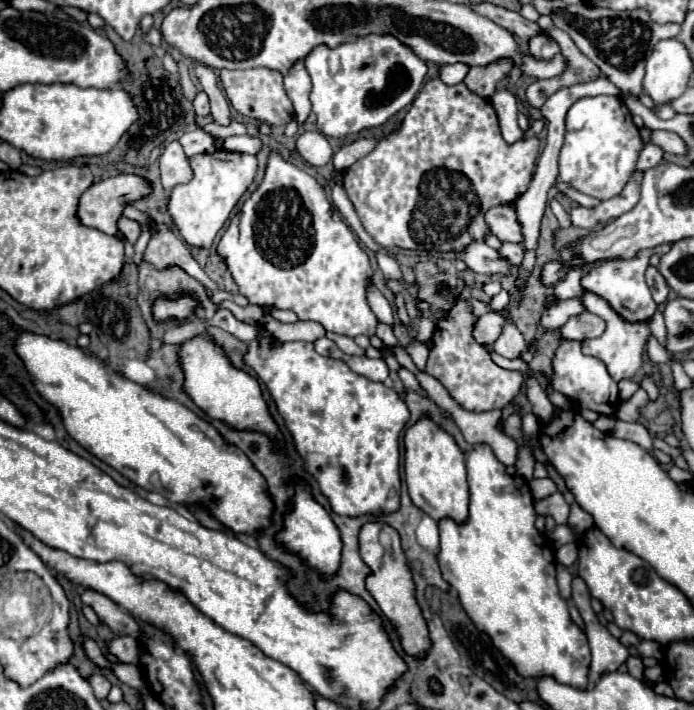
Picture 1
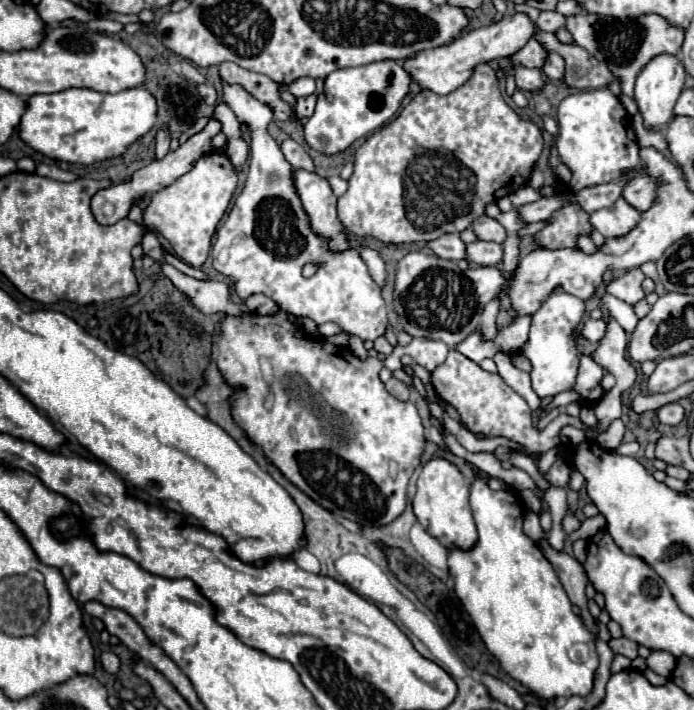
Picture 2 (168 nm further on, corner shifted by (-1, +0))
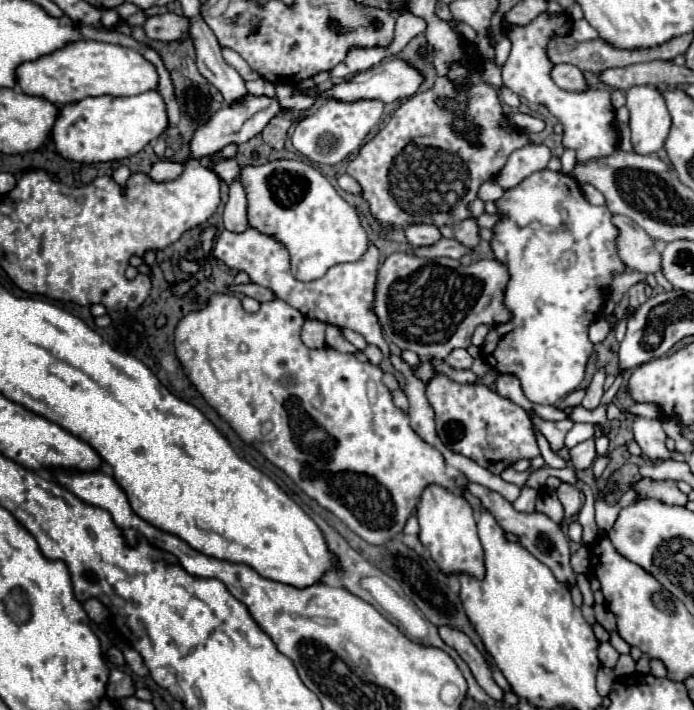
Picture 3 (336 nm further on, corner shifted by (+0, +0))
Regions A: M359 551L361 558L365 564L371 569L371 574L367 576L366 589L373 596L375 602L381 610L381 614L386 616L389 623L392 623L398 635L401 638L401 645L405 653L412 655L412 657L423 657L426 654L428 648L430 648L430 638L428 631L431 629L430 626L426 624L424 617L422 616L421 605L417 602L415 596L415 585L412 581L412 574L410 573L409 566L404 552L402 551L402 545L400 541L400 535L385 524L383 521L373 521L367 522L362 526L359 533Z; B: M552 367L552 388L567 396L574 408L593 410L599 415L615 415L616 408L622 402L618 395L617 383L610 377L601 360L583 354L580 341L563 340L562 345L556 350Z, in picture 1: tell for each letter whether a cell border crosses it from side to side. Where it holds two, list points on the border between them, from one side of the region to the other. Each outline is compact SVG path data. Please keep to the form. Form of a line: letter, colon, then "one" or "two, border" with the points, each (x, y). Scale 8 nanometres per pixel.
A: one
B: one

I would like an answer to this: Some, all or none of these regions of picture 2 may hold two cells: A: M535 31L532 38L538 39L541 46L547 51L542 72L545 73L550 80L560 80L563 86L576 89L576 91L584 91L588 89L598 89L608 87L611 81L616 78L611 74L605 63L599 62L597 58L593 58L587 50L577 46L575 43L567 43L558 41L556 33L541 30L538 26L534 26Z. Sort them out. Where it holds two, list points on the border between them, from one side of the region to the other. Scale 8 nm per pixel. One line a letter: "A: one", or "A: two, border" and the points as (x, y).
A: two, border (547, 52), (549, 50), (555, 51), (562, 58), (564, 62), (562, 80)

